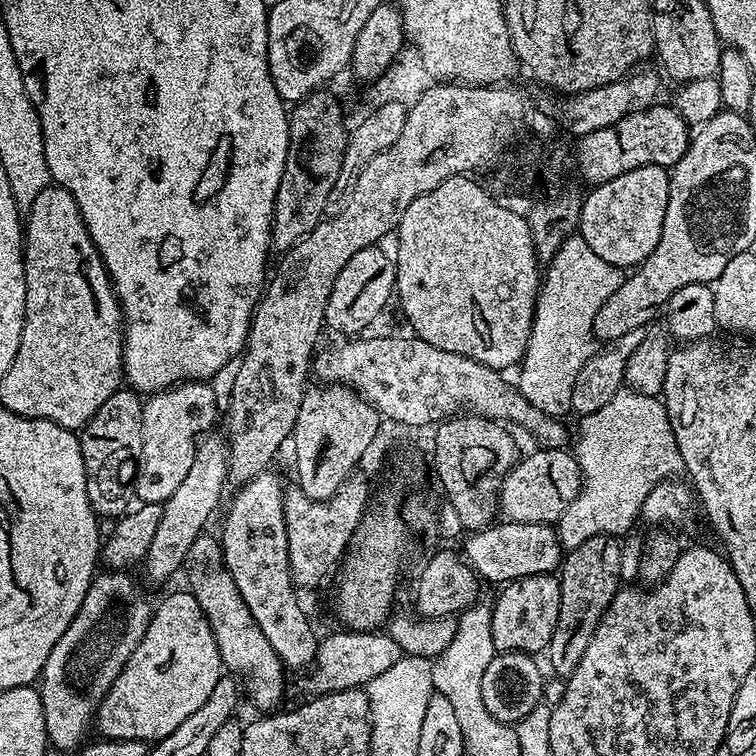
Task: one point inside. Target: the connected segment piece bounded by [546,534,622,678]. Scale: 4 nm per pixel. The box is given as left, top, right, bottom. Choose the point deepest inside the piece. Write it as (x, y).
(589, 575)

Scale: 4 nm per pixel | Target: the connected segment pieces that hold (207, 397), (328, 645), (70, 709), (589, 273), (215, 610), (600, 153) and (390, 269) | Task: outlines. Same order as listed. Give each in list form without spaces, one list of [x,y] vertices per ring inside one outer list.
[[[181,382],[144,400],[142,454],[134,489],[140,504],[164,505],[185,480],[194,462],[198,441],[216,420],[216,392],[212,386],[208,382]]]
[[[339,630],[321,639],[316,646],[316,657],[307,669],[309,693],[324,696],[327,692],[341,692],[351,688],[364,688],[380,674],[386,674],[390,666],[394,666],[402,657],[401,650],[390,638],[387,631],[373,630],[357,632],[355,630]]]
[[[104,570],[93,579],[92,585],[86,590],[86,598],[82,598],[82,606],[78,614],[66,626],[62,638],[50,650],[50,658],[46,658],[46,666],[40,671],[38,691],[42,698],[42,714],[46,718],[46,734],[49,745],[60,752],[79,749],[85,743],[84,735],[88,727],[93,727],[96,711],[102,698],[114,686],[114,678],[122,674],[130,654],[142,642],[142,634],[146,634],[146,626],[152,621],[153,601],[148,601],[136,589],[136,580],[124,570]]]
[[[578,232],[568,236],[545,267],[531,336],[516,378],[517,388],[535,409],[557,418],[571,411],[572,388],[579,368],[598,350],[593,334],[594,315],[618,290],[623,277],[623,271],[599,258]]]
[[[208,535],[194,538],[194,546],[190,546],[190,554],[184,559],[183,571],[188,572],[187,591],[191,592],[198,606],[202,606],[202,614],[206,614],[210,622],[214,642],[218,642],[221,665],[239,679],[254,707],[261,708],[261,713],[271,713],[283,705],[280,703],[284,700],[285,666],[274,646],[266,642],[266,634],[262,634],[258,622],[254,622],[254,614],[250,614],[242,594],[238,594],[238,586],[234,586],[219,539]]]
[[[657,103],[655,106],[644,108],[640,111],[632,111],[628,116],[623,117],[611,128],[594,130],[593,133],[587,133],[579,137],[578,144],[580,149],[574,152],[574,160],[580,163],[579,175],[585,181],[589,180],[589,185],[595,186],[602,182],[610,182],[610,178],[618,178],[626,170],[638,170],[638,166],[662,166],[671,169],[672,165],[678,163],[686,154],[688,142],[690,139],[690,125],[688,121],[680,117],[679,111],[675,107]]]
[[[373,246],[366,250],[358,250],[346,266],[342,266],[342,274],[334,278],[334,290],[330,290],[330,302],[326,302],[325,325],[329,329],[341,332],[341,337],[352,338],[363,328],[368,328],[380,316],[380,311],[393,299],[396,291],[396,266],[391,255],[383,252],[383,247]]]

